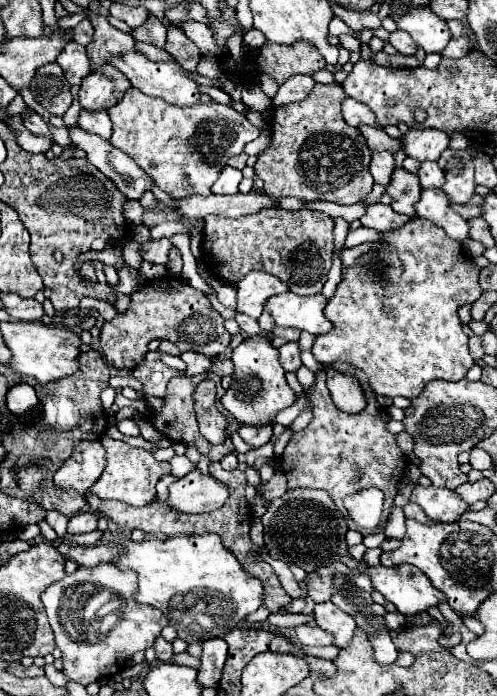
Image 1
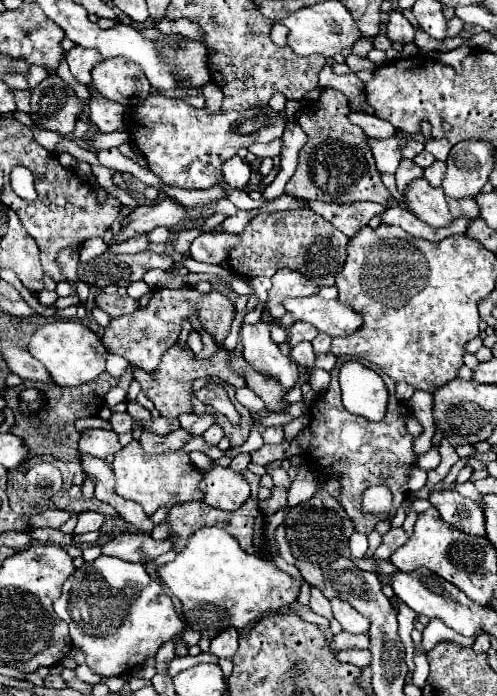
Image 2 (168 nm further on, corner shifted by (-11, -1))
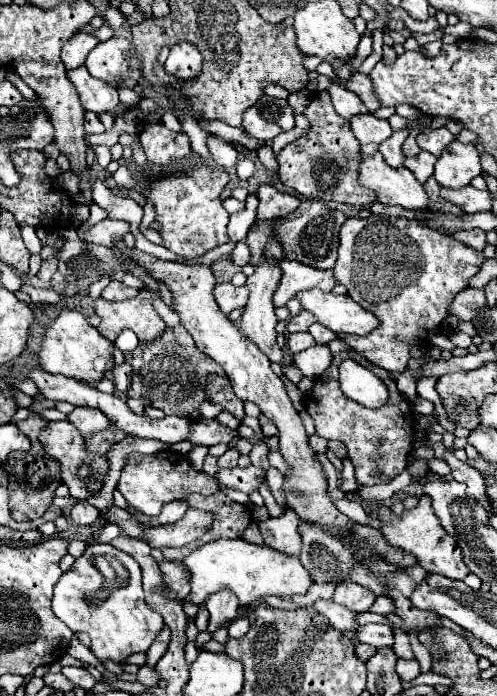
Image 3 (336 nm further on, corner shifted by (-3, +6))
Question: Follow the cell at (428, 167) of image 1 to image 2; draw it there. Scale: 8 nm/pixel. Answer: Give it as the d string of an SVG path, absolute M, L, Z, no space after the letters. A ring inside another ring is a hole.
M434 162L432 166L428 166L424 170L424 178L432 184L432 186L440 186L444 180L444 172L446 172L446 162Z

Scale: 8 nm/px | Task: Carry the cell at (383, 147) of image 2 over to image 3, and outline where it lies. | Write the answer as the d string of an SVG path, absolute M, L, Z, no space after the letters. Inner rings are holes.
M364 113L364 117L352 117L352 131L356 139L366 145L366 143L382 143L392 135L390 123L386 119L378 119L372 113Z

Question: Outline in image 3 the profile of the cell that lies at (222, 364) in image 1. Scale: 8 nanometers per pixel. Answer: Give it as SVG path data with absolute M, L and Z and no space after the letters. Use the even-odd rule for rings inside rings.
M178 325L168 327L156 341L140 343L134 351L124 353L126 361L132 365L132 383L128 387L128 397L140 399L146 407L158 407L166 415L188 417L192 421L200 419L202 393L194 393L194 375L222 373L224 369L216 365L208 355L194 347L190 333Z

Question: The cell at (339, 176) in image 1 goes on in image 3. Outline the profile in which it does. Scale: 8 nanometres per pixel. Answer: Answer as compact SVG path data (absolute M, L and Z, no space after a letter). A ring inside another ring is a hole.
M328 91L318 93L308 105L304 117L310 121L310 133L278 153L280 181L300 193L306 199L336 201L354 207L368 207L376 201L376 195L358 183L360 165L360 143L356 141L350 121L334 111Z

